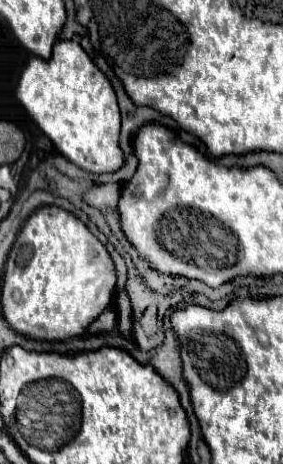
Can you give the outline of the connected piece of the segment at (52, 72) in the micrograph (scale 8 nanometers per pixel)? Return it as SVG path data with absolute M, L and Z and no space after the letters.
M57 42L51 60L33 56L21 74L17 100L57 150L79 168L99 174L115 172L125 164L119 146L121 114L115 90L77 42Z

